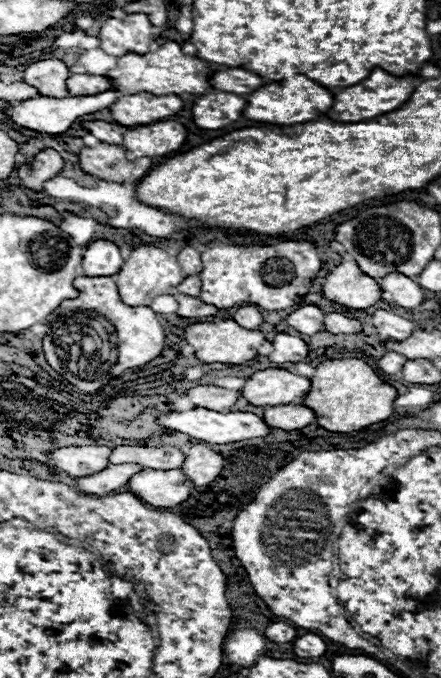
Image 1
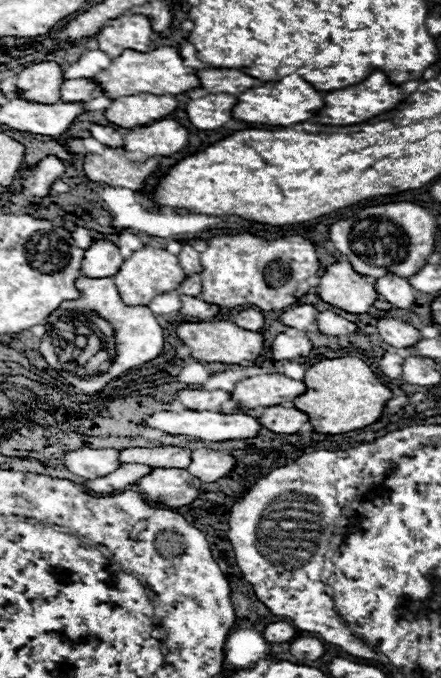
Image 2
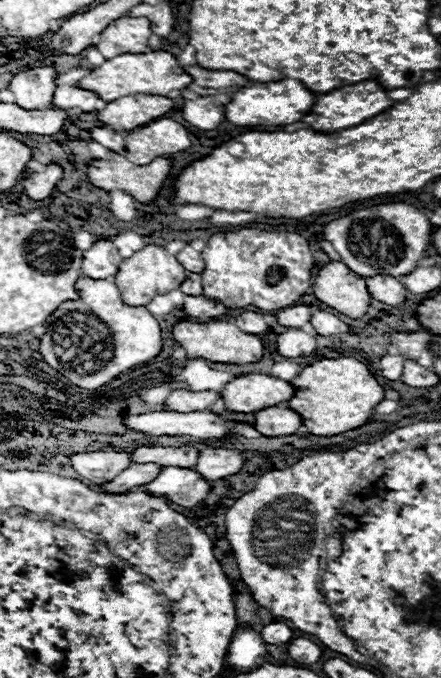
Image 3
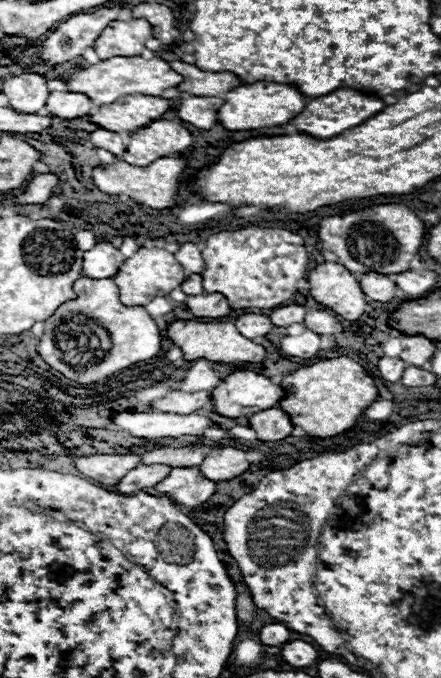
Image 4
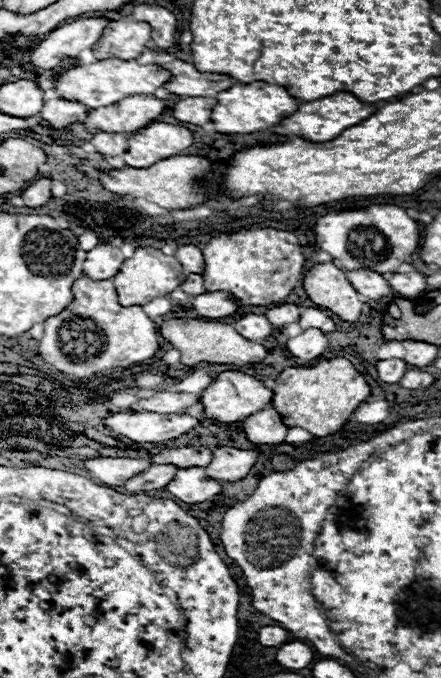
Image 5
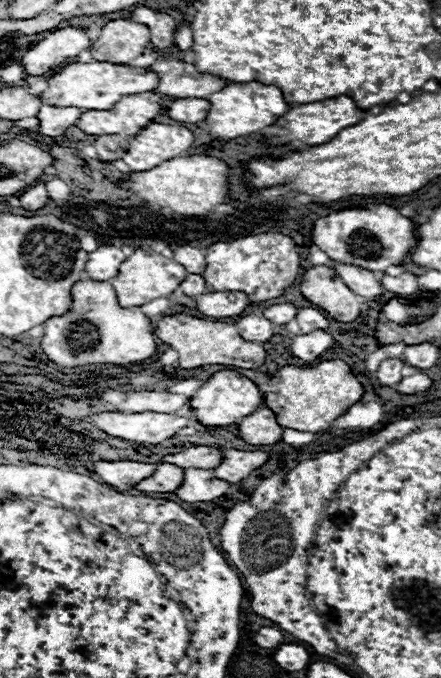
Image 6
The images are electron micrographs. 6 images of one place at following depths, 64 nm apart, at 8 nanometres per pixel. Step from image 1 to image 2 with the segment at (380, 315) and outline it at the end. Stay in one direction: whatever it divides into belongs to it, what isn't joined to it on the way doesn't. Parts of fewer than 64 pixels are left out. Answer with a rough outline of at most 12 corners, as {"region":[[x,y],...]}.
{"region":[[392,318],[378,320],[382,340],[394,348],[414,346],[422,334]]}

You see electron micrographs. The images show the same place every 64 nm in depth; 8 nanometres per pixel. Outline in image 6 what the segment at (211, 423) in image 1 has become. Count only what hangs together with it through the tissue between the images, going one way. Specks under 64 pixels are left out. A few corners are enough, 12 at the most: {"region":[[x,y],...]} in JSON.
{"region":[[98,412],[114,438],[160,444],[188,424],[178,414]]}

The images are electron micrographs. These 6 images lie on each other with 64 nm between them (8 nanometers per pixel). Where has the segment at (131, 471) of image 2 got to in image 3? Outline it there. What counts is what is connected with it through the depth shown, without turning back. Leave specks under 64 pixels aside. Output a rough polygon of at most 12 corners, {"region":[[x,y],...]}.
{"region":[[154,463],[132,466],[112,482],[106,492],[130,492],[152,482],[162,466]]}

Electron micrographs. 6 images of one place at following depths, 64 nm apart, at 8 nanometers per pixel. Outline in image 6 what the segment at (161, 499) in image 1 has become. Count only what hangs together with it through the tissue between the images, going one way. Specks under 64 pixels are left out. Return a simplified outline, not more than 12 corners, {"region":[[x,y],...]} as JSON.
{"region":[[184,470],[184,502],[210,502],[230,484],[210,470]]}

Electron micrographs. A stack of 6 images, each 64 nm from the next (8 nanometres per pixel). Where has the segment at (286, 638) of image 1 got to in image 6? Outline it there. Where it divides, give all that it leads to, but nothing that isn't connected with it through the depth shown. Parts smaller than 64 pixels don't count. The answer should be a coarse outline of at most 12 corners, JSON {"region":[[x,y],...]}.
{"region":[[260,628],[254,640],[262,648],[276,648],[284,636],[278,628]]}

